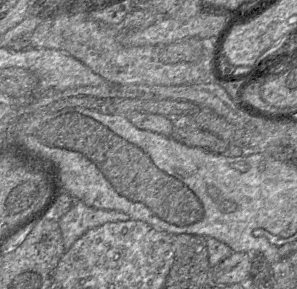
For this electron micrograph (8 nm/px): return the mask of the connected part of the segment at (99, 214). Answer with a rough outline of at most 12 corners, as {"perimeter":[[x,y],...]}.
{"perimeter":[[78,201],[58,220],[64,251],[93,228],[131,220]]}

